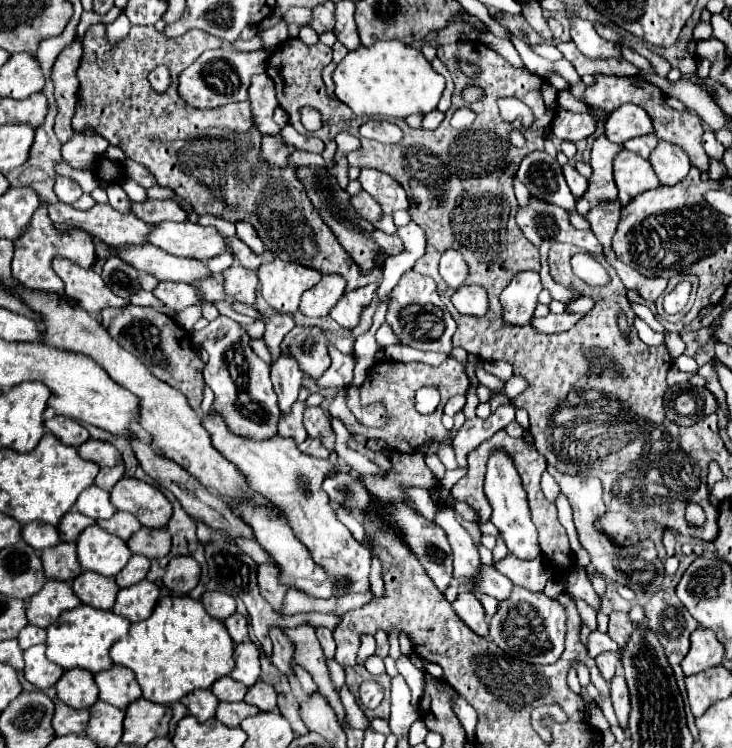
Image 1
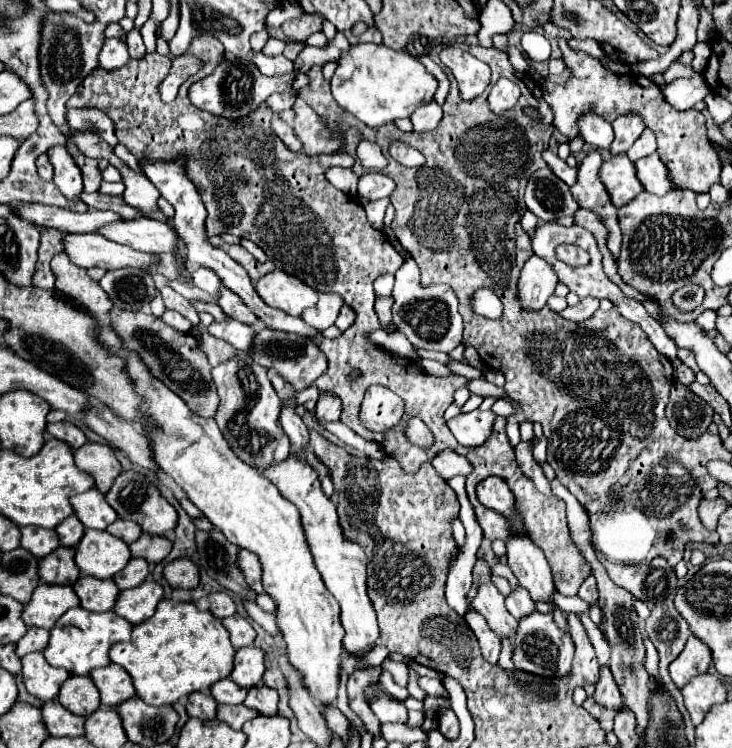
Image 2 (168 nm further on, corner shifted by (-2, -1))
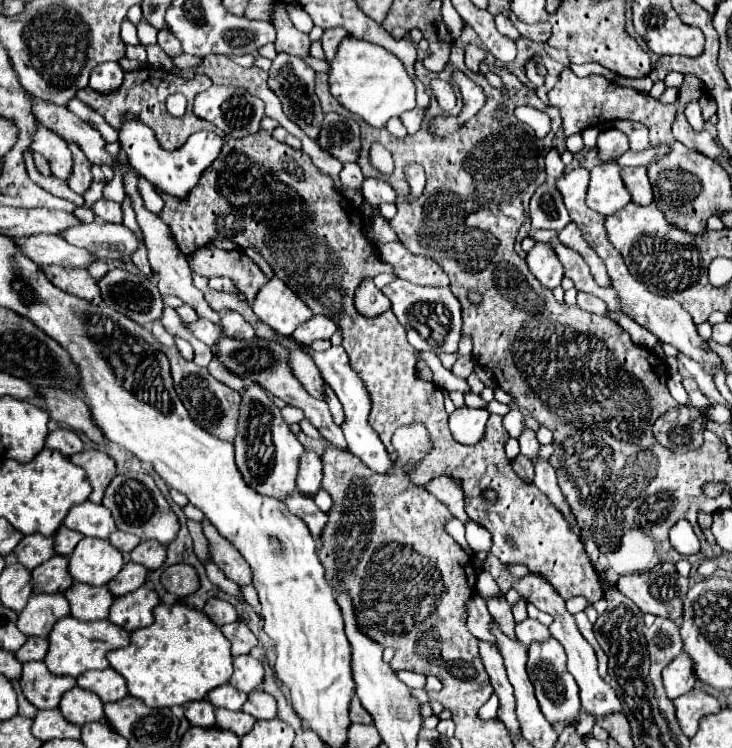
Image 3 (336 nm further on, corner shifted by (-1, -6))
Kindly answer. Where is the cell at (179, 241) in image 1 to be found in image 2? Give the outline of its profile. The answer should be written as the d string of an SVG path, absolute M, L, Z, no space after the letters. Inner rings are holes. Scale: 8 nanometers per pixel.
M149 218L117 220L117 222L111 222L111 226L101 226L97 234L111 238L113 242L131 246L133 250L141 250L149 254L175 252L177 244L181 242L169 224L149 220Z

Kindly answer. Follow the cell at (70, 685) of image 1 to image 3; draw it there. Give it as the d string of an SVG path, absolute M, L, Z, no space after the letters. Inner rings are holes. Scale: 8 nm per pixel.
M78 685L62 695L58 709L74 725L84 725L84 723L90 723L90 721L104 717L102 701L96 697L96 693L82 689Z

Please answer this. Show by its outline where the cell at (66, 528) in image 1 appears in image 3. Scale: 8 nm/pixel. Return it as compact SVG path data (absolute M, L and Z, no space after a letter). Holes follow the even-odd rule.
M62 525L62 527L56 531L56 535L54 535L54 551L60 553L60 555L70 557L80 539L82 539L80 533L76 533L76 531L72 531L72 529L68 529L68 527Z

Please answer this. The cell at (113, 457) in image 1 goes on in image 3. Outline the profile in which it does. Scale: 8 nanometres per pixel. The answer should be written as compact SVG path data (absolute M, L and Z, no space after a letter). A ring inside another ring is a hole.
M84 449L84 451L76 453L76 455L72 455L70 461L80 465L86 471L86 479L92 485L90 501L100 503L108 483L116 477L114 459L108 453L104 453L102 449Z

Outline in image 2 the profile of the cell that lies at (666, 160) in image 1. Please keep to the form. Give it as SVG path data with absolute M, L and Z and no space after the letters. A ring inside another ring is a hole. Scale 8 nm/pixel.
M651 154L645 156L641 160L637 160L637 180L641 182L641 186L645 188L645 192L663 196L665 192L669 192L673 188L671 180L669 180L669 172L665 168L665 164L659 160L659 154Z

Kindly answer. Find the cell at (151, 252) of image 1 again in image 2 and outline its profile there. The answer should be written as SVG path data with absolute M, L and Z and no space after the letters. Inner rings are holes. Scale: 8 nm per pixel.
M65 234L63 252L81 268L143 268L149 270L155 264L153 254L137 252L129 246L111 242L101 234Z

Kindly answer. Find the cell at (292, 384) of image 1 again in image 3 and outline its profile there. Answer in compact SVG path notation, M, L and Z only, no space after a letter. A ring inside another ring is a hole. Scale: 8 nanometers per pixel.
M304 451L298 463L298 481L296 489L304 495L314 497L316 491L320 489L322 481L322 463L320 457L314 451Z

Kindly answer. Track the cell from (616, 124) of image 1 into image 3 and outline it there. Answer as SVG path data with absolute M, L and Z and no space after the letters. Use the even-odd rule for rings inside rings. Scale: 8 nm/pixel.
M606 129L598 137L598 151L602 161L612 161L612 157L628 151L628 137L618 129Z

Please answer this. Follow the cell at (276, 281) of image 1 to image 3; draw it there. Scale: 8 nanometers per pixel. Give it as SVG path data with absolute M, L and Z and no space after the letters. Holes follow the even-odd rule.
M276 277L260 287L256 299L252 301L252 311L258 319L286 337L314 315L312 309Z

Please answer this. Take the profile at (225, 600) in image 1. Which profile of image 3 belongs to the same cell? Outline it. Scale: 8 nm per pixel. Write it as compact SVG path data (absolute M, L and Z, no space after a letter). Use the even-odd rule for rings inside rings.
M208 599L208 603L206 603L206 607L204 607L204 613L218 625L218 627L222 627L222 625L226 625L226 623L234 623L236 619L238 619L238 613L236 613L236 609L228 603L228 601L224 601L224 599Z

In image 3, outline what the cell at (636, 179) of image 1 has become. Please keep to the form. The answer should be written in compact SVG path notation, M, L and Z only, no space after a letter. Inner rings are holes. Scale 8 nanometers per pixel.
M602 163L590 171L590 187L586 197L590 209L602 215L612 215L632 199L620 171L622 169L616 163Z

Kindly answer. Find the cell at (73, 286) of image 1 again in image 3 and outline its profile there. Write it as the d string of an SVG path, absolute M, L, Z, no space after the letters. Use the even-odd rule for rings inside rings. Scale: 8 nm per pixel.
M46 267L44 273L48 275L48 279L62 291L76 295L80 299L86 299L92 305L100 305L102 297L100 297L100 289L96 285L96 281L88 275L88 271L80 271L80 269L68 269L68 267Z

